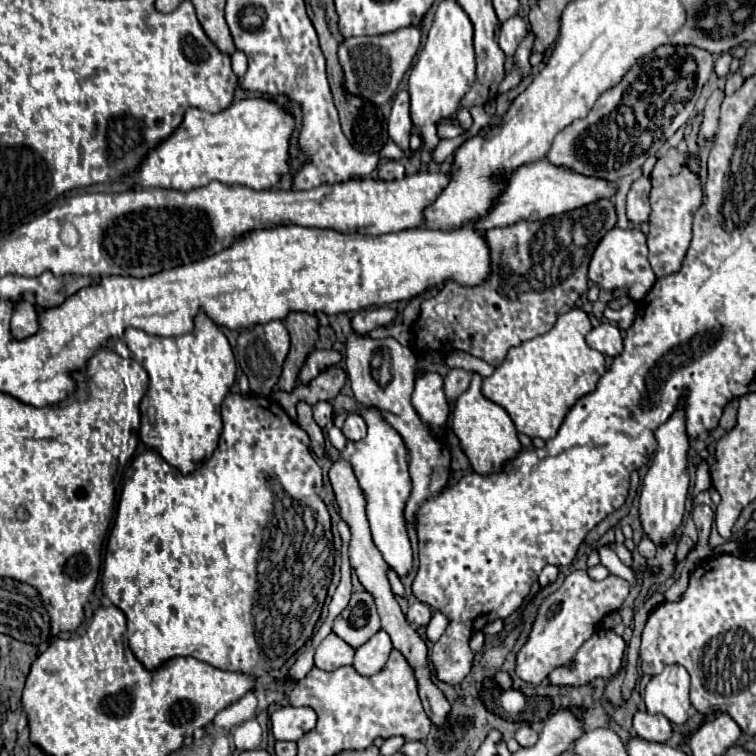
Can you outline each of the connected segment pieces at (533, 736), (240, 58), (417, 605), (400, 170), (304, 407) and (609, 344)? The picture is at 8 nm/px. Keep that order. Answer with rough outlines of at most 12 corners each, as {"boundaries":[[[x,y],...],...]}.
{"boundaries":[[[529,725],[519,727],[515,739],[521,747],[537,743],[537,735]],[[241,51],[231,57],[233,73],[243,77],[247,71],[247,59]],[[415,601],[409,605],[407,621],[411,625],[427,625],[431,609]],[[387,161],[379,169],[385,181],[403,179],[405,167],[399,161]],[[297,403],[297,423],[309,435],[315,455],[323,455],[323,431],[313,421],[313,409]],[[611,323],[593,327],[587,345],[609,357],[623,351]]]}

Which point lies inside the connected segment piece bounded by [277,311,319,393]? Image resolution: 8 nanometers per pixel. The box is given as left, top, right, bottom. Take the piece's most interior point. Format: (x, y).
(302, 327)

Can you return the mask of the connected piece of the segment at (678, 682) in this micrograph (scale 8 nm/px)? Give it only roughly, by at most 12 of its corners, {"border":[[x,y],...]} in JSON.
{"border":[[667,665],[649,679],[647,713],[671,723],[689,717],[689,673]]}

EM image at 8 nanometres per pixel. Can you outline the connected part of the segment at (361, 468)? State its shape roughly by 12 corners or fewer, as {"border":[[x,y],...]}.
{"border":[[377,407],[347,443],[377,549],[397,575],[413,551],[403,521],[407,447]]}

